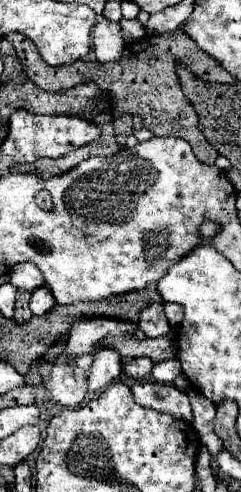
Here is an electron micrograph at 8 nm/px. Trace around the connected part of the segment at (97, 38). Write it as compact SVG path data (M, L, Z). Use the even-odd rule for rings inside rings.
M99 20L93 28L93 50L99 64L115 64L123 54L125 42L121 26L109 20Z

